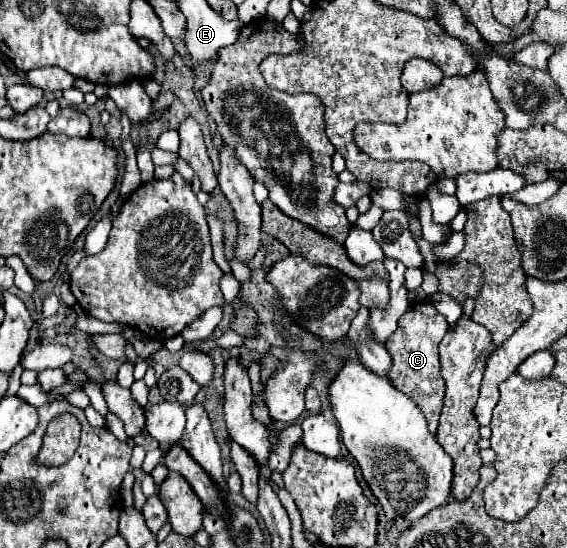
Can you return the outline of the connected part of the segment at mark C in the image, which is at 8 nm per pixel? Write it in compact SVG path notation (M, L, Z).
M423 299L409 305L407 313L399 319L399 327L385 343L385 349L393 359L391 375L389 375L391 383L419 405L419 409L427 419L427 427L433 435L439 425L439 415L445 395L445 381L441 377L441 367L439 367L439 343L445 337L447 329L449 325L445 317L435 311L429 299Z

